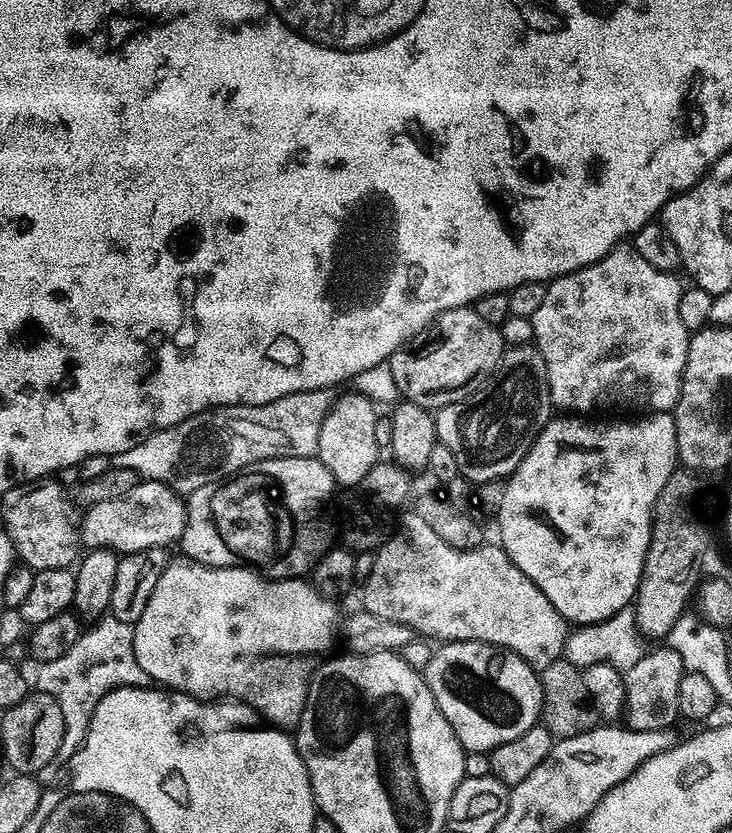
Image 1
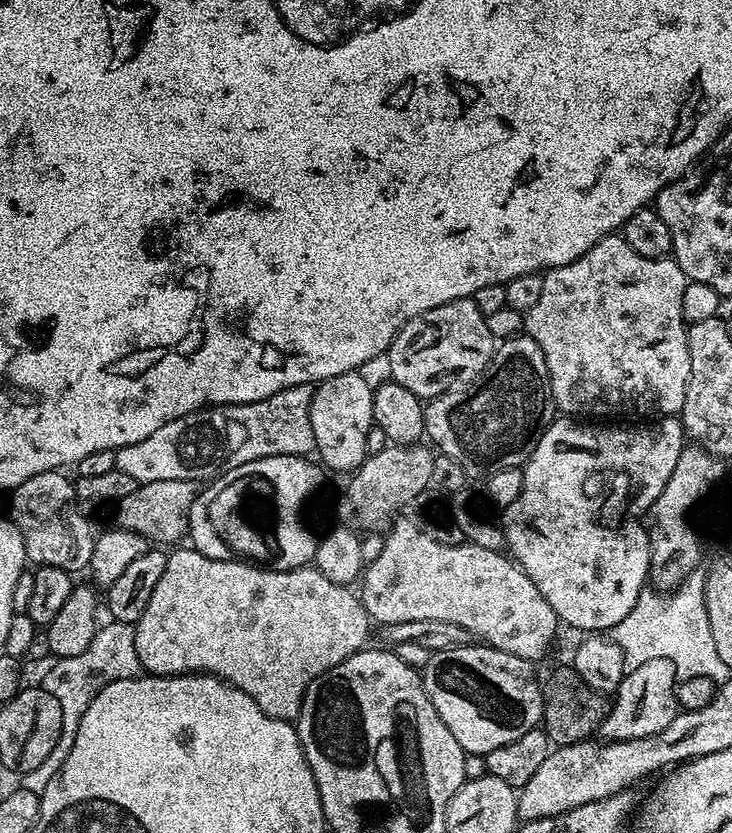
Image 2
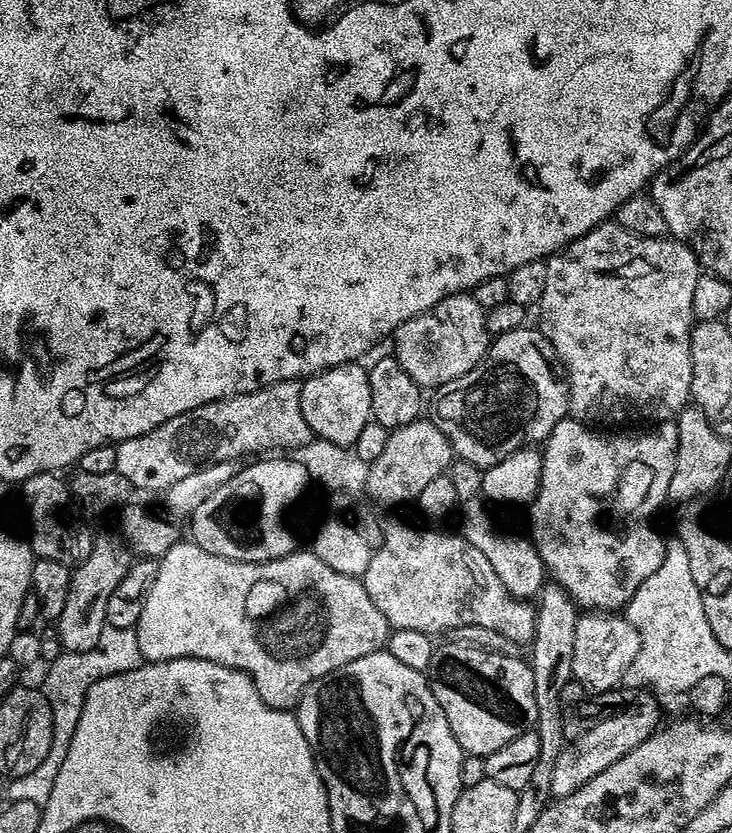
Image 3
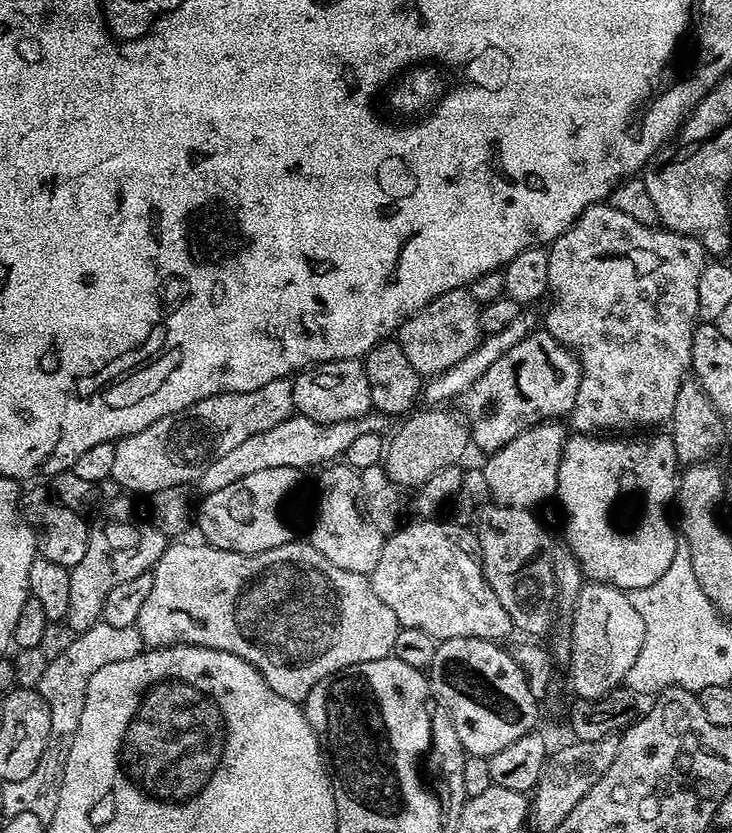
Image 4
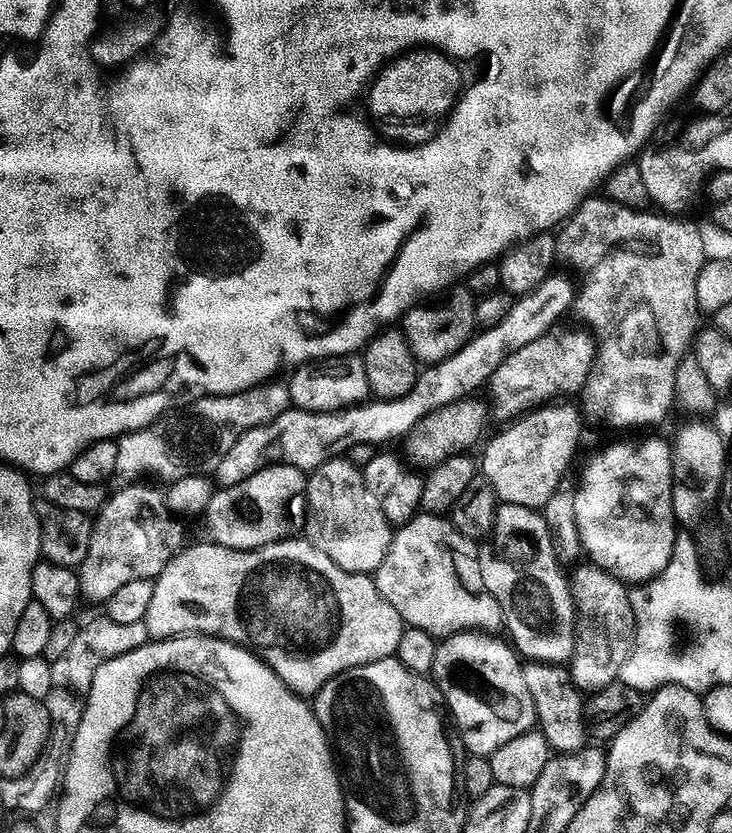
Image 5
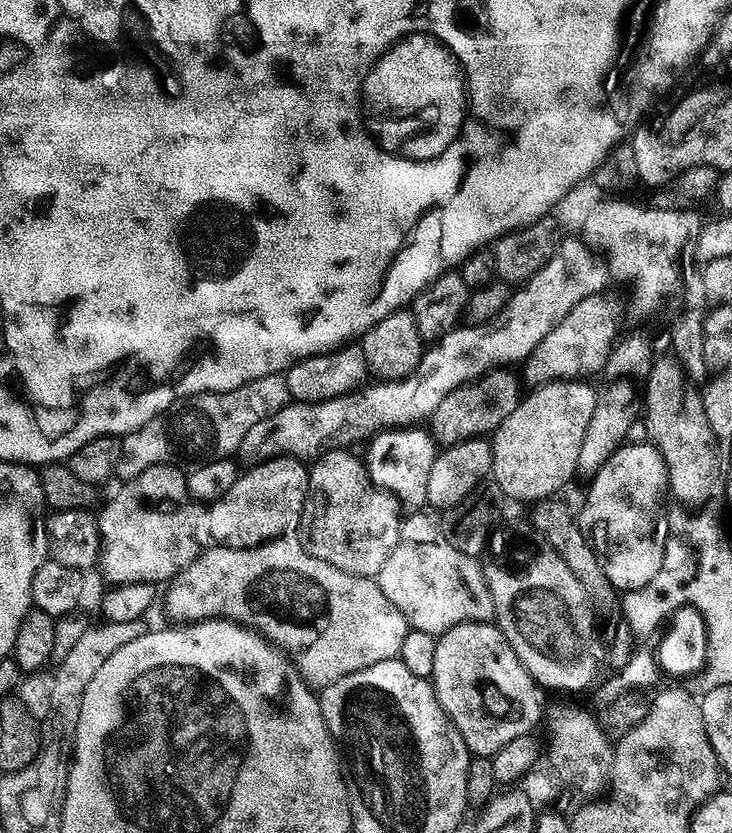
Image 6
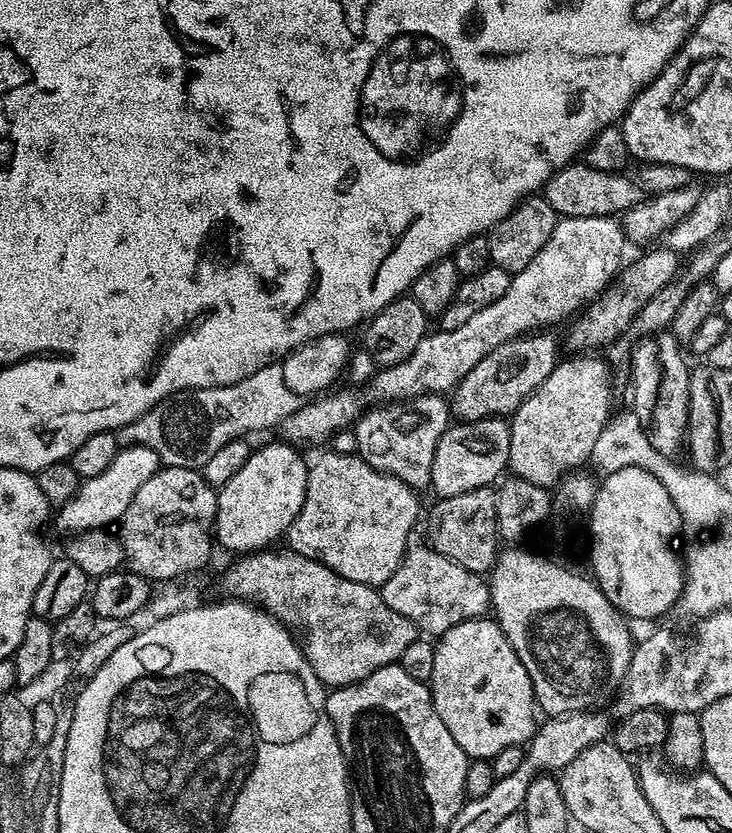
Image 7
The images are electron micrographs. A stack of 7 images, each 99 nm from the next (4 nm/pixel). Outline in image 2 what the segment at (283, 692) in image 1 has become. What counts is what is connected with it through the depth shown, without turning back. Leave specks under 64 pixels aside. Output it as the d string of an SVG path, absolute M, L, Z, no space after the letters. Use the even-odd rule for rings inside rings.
M191 546L179 548L172 550L177 550L177 552L169 551L167 553L166 570L162 570L162 578L158 578L158 586L154 586L154 594L150 594L150 602L146 602L146 610L142 610L142 618L134 625L136 629L134 646L138 650L140 667L145 673L154 676L182 676L185 674L218 676L222 680L227 680L229 684L241 688L246 694L250 694L250 698L254 698L254 702L258 702L258 706L268 716L292 722L300 715L300 704L304 700L310 682L314 682L314 678L318 678L326 670L338 666L338 662L342 662L347 656L353 656L355 652L361 651L369 643L370 617L368 611L364 609L359 595L351 587L330 582L330 578L326 578L326 574L322 574L314 566L273 572L238 560L215 560L206 554L197 552Z

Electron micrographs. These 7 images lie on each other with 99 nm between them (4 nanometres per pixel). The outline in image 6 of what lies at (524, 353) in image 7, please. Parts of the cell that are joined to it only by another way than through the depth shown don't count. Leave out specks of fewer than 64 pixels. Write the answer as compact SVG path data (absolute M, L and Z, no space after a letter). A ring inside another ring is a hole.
M504 366L493 368L485 376L458 386L458 390L450 390L450 394L438 402L438 410L434 410L430 417L430 431L437 445L447 446L463 440L475 440L481 434L495 432L503 420L510 418L522 399L520 380L512 372L515 371Z

